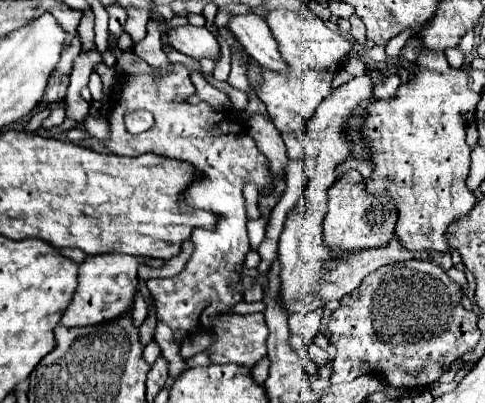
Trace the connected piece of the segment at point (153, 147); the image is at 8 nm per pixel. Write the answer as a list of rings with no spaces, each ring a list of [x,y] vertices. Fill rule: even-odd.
[[[169,63],[169,75],[155,81],[159,69],[153,73],[129,75],[123,79],[121,91],[113,97],[119,99],[111,111],[111,137],[107,147],[115,155],[137,157],[143,153],[155,153],[159,157],[187,161],[193,165],[197,177],[189,189],[179,197],[179,209],[183,213],[191,213],[197,209],[211,211],[217,215],[217,225],[213,231],[203,227],[195,227],[191,241],[195,243],[195,251],[185,265],[185,269],[171,279],[149,279],[147,289],[155,297],[157,303],[157,319],[165,321],[171,329],[183,329],[189,333],[201,333],[199,329],[209,329],[215,337],[215,343],[209,347],[213,363],[237,363],[253,367],[259,359],[267,355],[267,337],[269,329],[261,313],[255,315],[225,315],[219,317],[221,311],[227,311],[231,305],[243,301],[239,293],[229,289],[229,281],[237,279],[239,265],[243,263],[249,251],[247,237],[247,213],[245,213],[245,197],[243,185],[247,181],[255,183],[259,189],[271,187],[271,177],[267,171],[267,159],[257,151],[255,141],[247,135],[245,125],[231,117],[231,113],[215,113],[203,101],[187,101],[175,103],[179,95],[195,95],[195,87],[189,79],[189,71],[183,65]],[[135,109],[149,109],[155,117],[155,123],[149,131],[141,135],[131,135],[125,129],[125,113]]]

